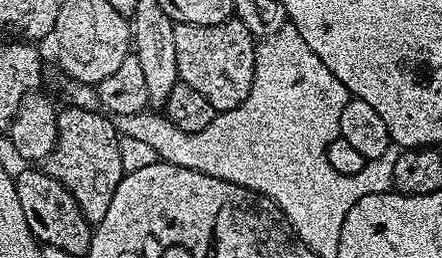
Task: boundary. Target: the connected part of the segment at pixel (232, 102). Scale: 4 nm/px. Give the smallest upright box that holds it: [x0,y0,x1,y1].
[173,18,256,112]

